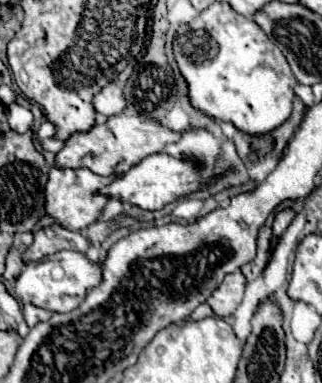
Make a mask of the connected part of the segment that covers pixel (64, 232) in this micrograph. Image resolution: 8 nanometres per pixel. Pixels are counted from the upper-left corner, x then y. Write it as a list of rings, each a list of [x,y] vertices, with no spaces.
[[[51,225],[35,233],[35,243],[25,253],[25,263],[39,261],[49,253],[57,253],[61,249],[73,249],[85,253],[91,247],[89,239],[79,231],[69,231],[63,225]]]

